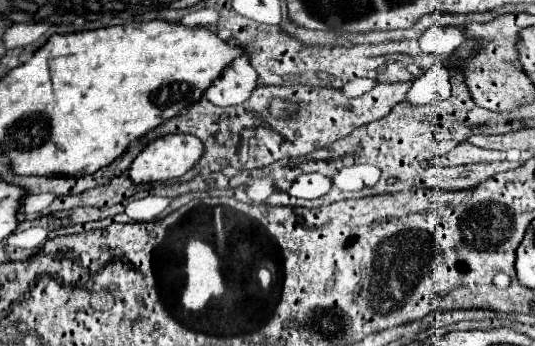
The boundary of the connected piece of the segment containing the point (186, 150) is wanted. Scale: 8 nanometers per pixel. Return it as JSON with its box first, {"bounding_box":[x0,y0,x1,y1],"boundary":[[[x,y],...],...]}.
{"bounding_box":[129,133,203,185],"boundary":[[[171,133],[171,135],[157,137],[151,143],[147,143],[143,147],[143,151],[133,159],[133,163],[129,167],[129,179],[137,185],[139,183],[157,183],[157,181],[165,183],[167,179],[177,179],[199,161],[201,153],[203,153],[203,145],[193,135]]]}

